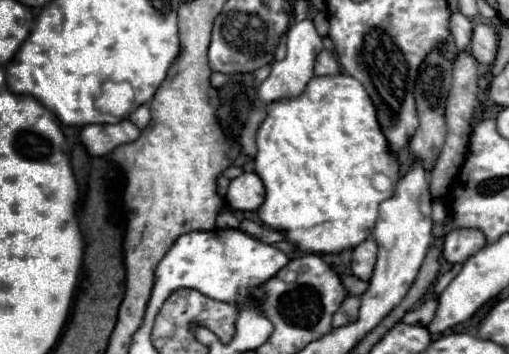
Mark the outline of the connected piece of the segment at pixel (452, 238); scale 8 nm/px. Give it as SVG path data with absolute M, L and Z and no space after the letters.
M455 229L443 237L443 257L449 263L463 263L485 247L485 235L479 229Z

